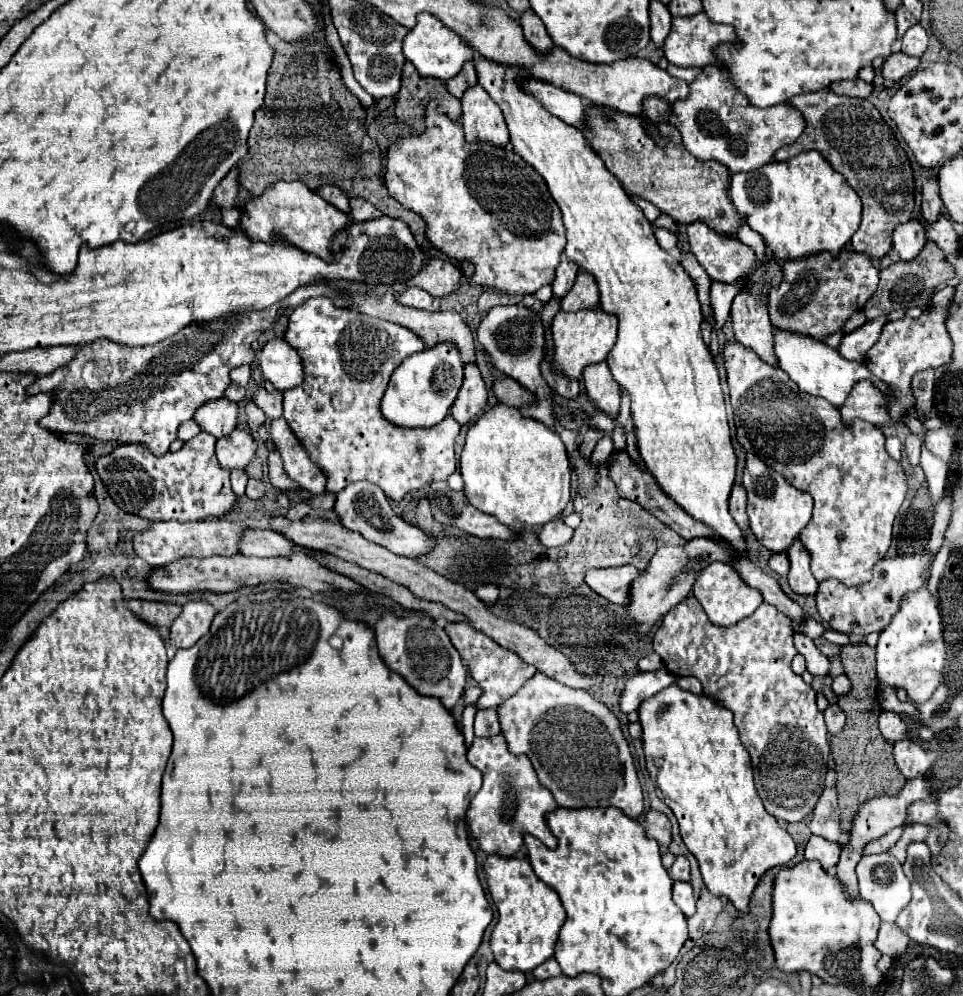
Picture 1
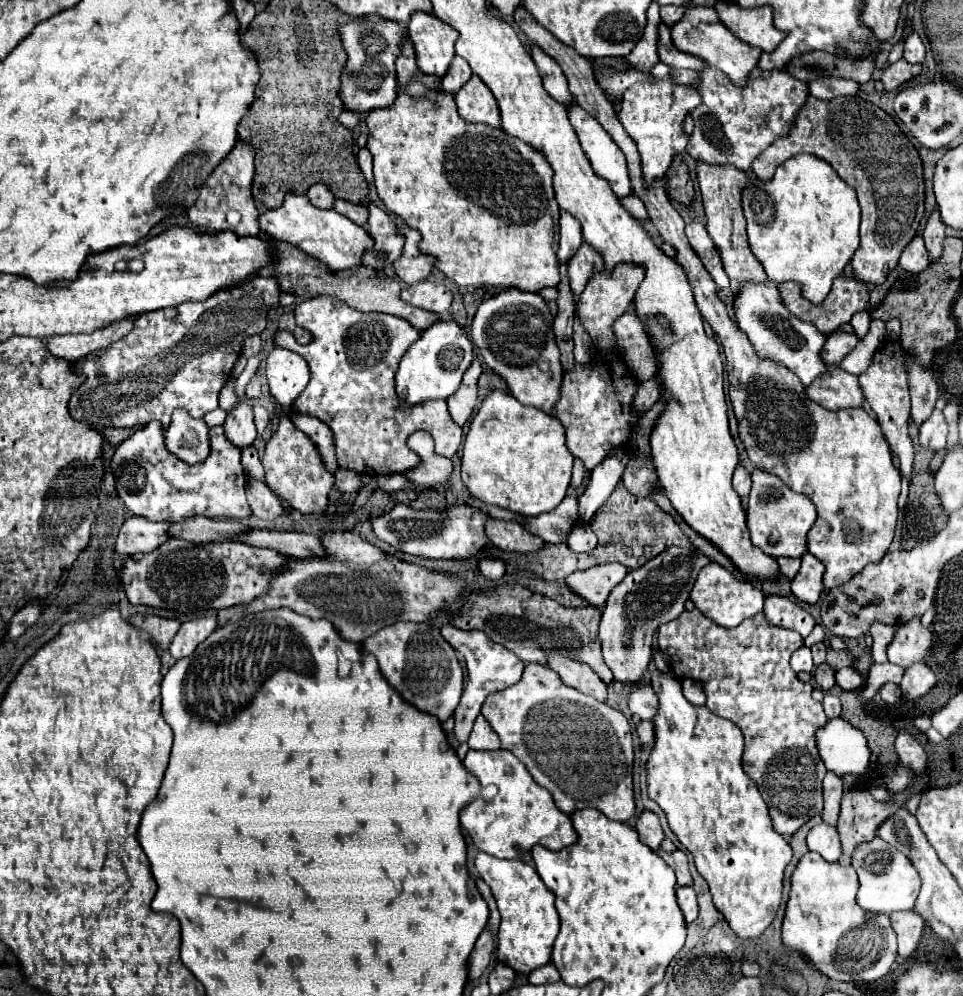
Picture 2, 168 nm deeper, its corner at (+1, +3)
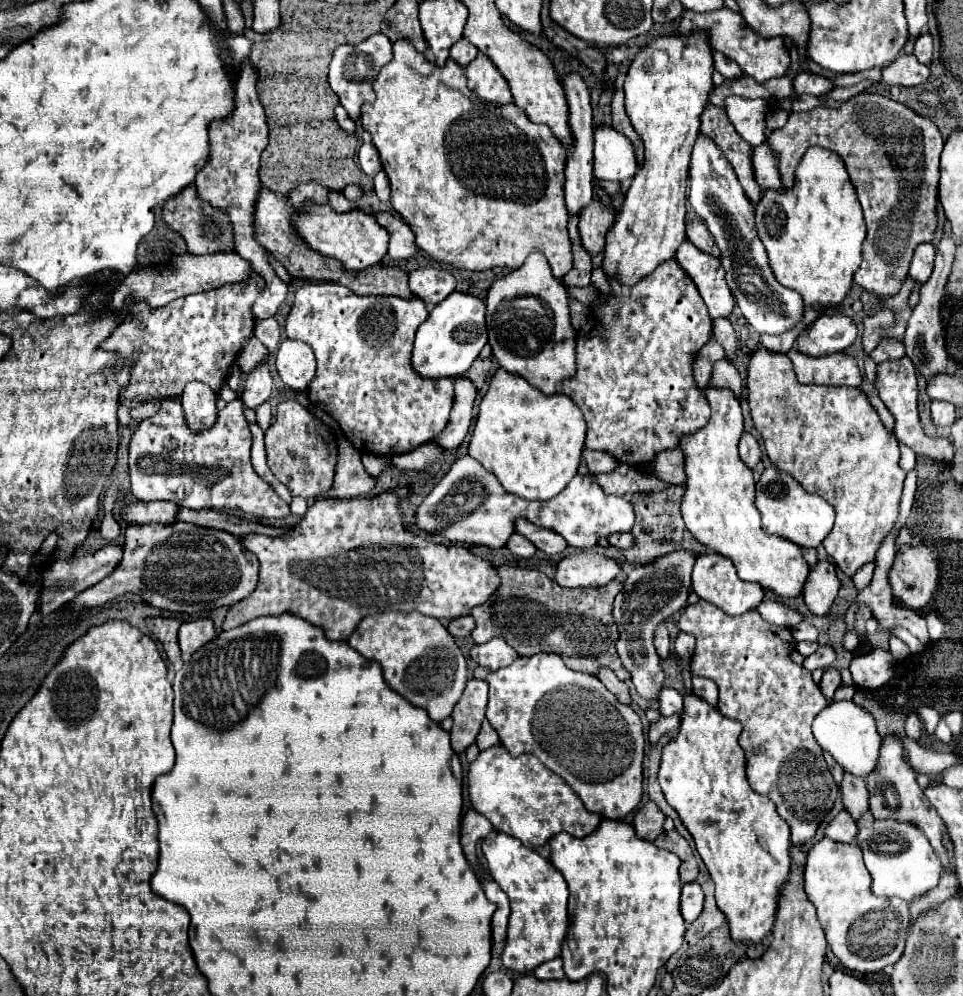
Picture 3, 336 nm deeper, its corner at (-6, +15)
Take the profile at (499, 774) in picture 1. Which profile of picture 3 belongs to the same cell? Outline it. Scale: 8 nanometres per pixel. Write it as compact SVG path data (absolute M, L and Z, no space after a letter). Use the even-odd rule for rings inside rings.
M501 743L479 751L477 759L469 763L467 787L471 807L487 817L495 831L519 839L529 849L545 845L547 839L561 831L585 837L593 833L601 821L601 817L587 811L571 787L561 777L545 769L535 755L513 757Z

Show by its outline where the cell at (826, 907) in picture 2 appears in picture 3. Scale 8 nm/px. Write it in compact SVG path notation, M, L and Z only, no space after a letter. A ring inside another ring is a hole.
M827 837L817 841L805 863L805 893L817 909L817 919L827 935L833 955L853 973L873 973L893 965L903 955L909 905L903 899L885 899L871 893L871 875L857 845L837 843Z

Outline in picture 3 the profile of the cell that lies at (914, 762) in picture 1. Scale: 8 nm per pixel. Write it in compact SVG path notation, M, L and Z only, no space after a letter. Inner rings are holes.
M915 713L907 717L907 721L905 721L905 733L907 733L909 739L915 739L915 741L919 739L919 735L921 735L921 721L919 721L919 717Z

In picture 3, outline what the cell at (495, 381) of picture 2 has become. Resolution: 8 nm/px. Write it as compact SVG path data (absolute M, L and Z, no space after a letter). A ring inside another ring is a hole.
M475 359L475 363L471 365L471 369L465 373L475 385L481 385L485 383L485 377L489 377L489 371L491 371L491 359Z

